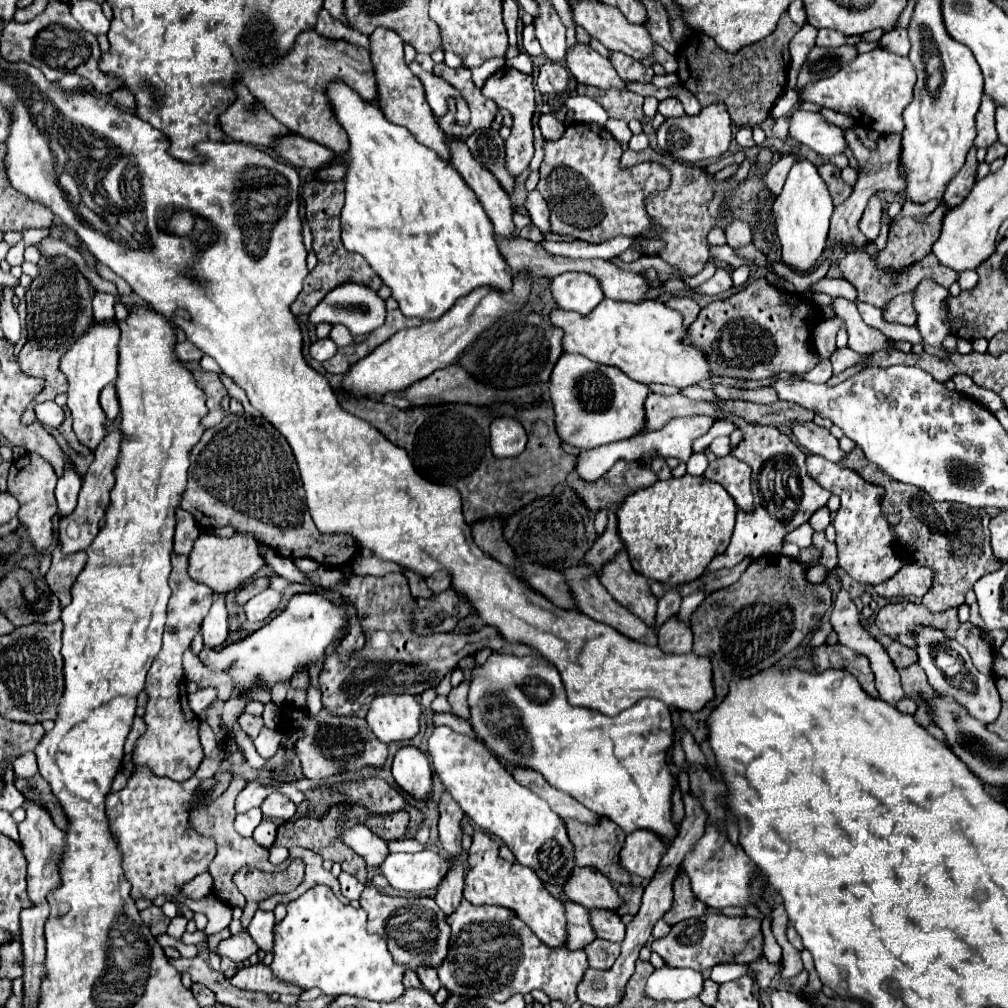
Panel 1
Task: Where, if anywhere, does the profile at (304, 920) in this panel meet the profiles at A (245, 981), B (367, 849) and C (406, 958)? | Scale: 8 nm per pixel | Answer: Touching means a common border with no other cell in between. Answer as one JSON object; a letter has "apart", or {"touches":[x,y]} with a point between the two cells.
{"A":{"touches":[283,982]},"B":"apart","C":{"touches":[382,938]}}

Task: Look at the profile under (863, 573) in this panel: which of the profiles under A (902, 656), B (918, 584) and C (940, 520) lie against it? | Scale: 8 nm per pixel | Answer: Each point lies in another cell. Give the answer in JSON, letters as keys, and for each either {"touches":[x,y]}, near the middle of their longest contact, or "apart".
{"A":"apart","B":{"touches":[890,577]},"C":{"touches":[880,506]}}

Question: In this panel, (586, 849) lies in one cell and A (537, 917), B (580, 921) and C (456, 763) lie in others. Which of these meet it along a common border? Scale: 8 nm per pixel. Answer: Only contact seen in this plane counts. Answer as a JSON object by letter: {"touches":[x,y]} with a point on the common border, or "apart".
{"A":"apart","B":"apart","C":{"touches":[569,841]}}

